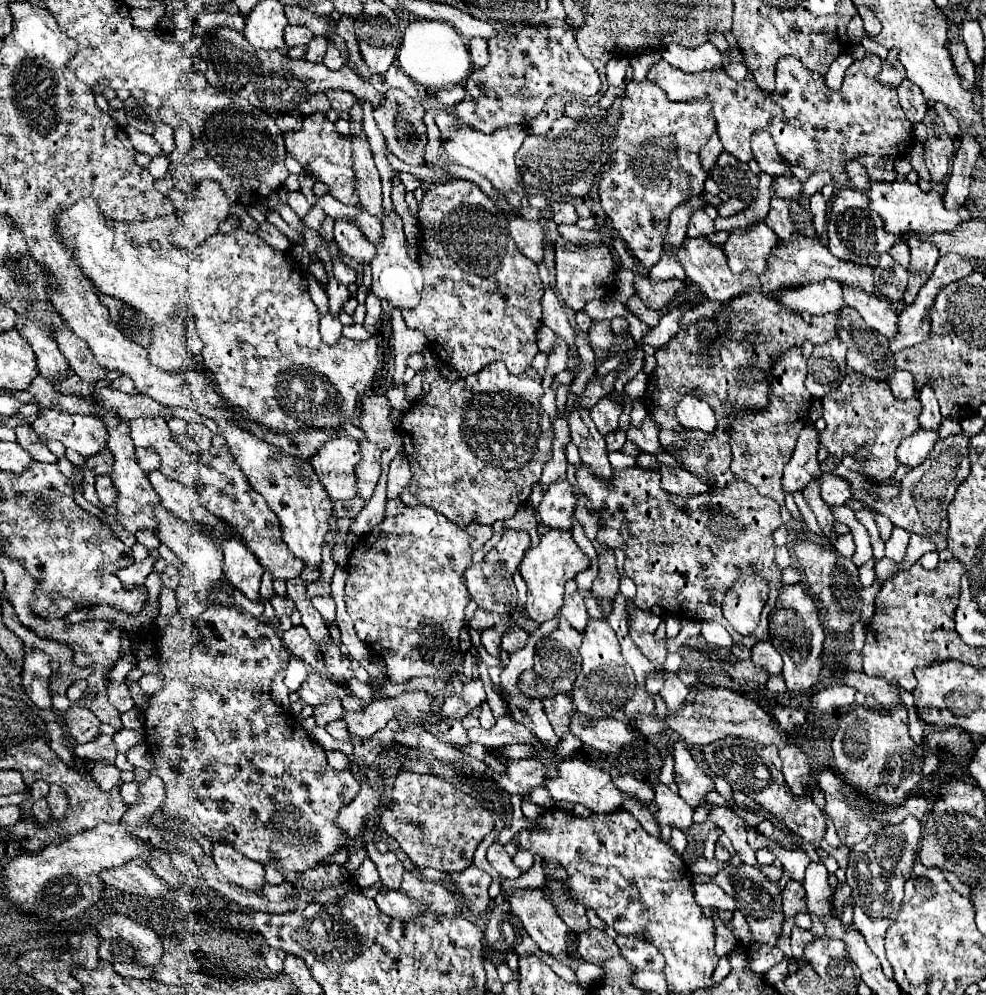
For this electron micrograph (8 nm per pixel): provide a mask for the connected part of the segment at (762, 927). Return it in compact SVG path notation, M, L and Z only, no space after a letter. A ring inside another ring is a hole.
M727 865L715 877L693 875L693 883L707 883L707 881L717 883L729 897L735 899L737 909L745 915L755 941L763 941L767 945L777 945L777 939L781 937L781 931L783 931L783 919L785 919L783 911L781 911L781 889L779 889L779 885L767 881L765 875L751 865L741 865L741 867Z

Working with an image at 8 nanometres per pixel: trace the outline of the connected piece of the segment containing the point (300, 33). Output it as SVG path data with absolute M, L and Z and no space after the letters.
M287 27L287 29L285 29L285 43L287 43L289 47L307 45L311 39L313 39L313 33L307 31L305 27Z

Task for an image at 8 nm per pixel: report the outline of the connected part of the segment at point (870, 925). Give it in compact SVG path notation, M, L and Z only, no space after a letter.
M905 817L903 823L895 825L895 831L889 831L885 835L875 835L865 837L859 845L851 847L849 853L849 867L847 867L847 885L853 891L853 899L857 901L855 905L855 915L853 915L853 927L865 937L867 945L873 953L881 959L881 966L884 973L889 978L893 978L893 969L888 962L885 954L884 939L885 931L895 923L895 917L899 913L899 905L903 901L903 885L907 877L911 875L911 867L915 863L917 851L919 851L919 837L921 837L921 823L915 817Z

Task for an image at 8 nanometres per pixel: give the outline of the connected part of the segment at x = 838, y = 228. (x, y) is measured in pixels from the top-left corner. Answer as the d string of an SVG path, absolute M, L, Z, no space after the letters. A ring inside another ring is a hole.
M841 187L833 201L829 203L827 213L827 237L829 237L829 251L839 259L851 259L859 265L871 265L875 267L879 263L879 255L883 251L889 251L891 245L899 241L899 235L887 233L883 229L883 219L869 209L869 201L865 191L857 191L851 187Z

